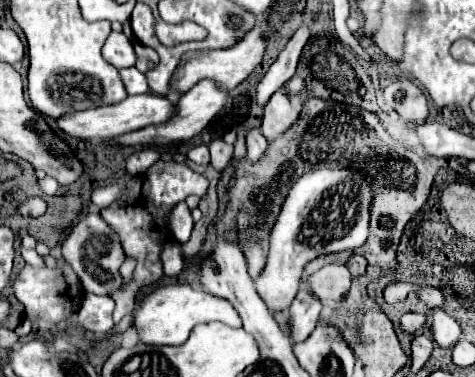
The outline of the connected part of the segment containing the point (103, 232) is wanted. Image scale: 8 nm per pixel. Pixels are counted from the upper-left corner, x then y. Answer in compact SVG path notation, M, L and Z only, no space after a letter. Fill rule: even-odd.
M90 212L86 218L82 218L74 226L70 236L62 244L62 258L68 264L72 264L74 272L80 276L84 292L110 294L110 292L122 288L126 282L120 274L120 266L126 260L124 248L120 244L120 236L116 236L112 226L108 226L108 222L98 212Z

